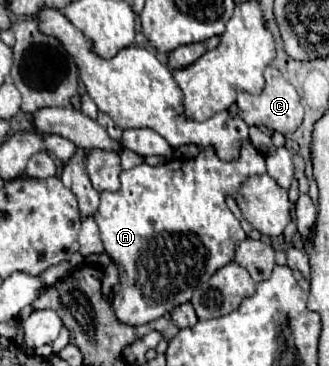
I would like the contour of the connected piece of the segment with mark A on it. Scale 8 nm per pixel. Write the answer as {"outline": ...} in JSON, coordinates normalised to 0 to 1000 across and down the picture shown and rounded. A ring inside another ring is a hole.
{"outline":[[[742,396],[729,434],[711,445],[669,440],[650,407],[614,407],[587,434],[529,434],[486,456],[426,445],[395,467],[365,473],[371,505],[359,522],[304,527],[304,566],[286,582],[286,604],[304,626],[322,691],[365,730],[365,768],[340,790],[340,833],[371,883],[413,893],[517,855],[584,811],[584,795],[614,762],[638,762],[650,740],[711,708],[711,669],[748,653],[748,637],[711,582],[687,566],[681,533],[711,533],[748,484],[802,473],[802,429],[766,396]]]}

